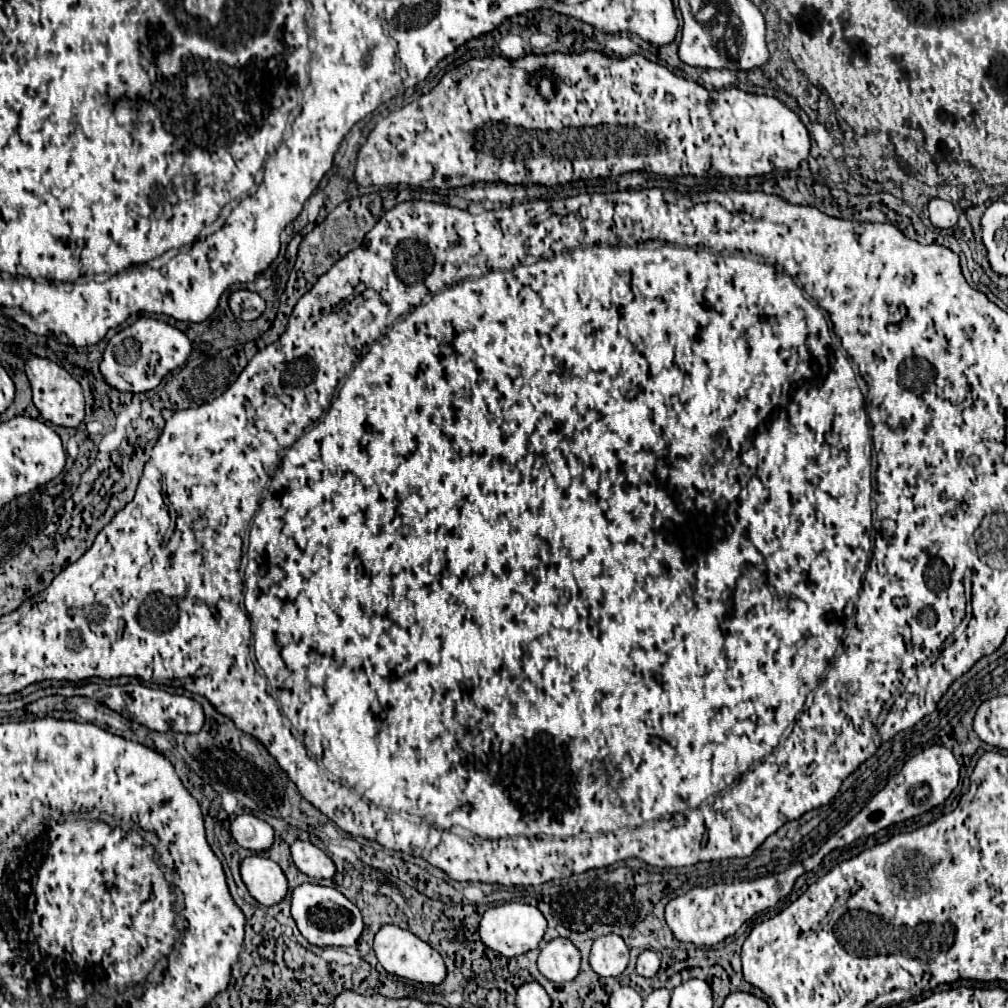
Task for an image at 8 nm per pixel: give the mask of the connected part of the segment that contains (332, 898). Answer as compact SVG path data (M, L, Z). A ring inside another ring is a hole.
M301 884L293 890L291 916L297 922L299 932L313 946L353 946L363 932L363 920L359 908L335 888L319 884Z

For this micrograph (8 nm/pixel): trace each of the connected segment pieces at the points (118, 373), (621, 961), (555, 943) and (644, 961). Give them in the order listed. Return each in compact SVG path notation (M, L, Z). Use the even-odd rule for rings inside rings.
M141 316L109 340L101 360L101 374L107 384L121 392L147 392L161 384L161 380L171 370L179 368L189 358L189 354L191 342L179 328L157 318Z
M617 934L601 936L593 942L589 962L599 976L619 976L629 964L629 948Z
M555 938L541 948L537 966L551 982L571 982L579 974L581 954L569 938Z
M645 950L645 952L641 952L639 958L637 958L637 974L645 976L645 978L651 978L651 976L657 974L659 964L661 964L661 960L659 960L657 952Z

